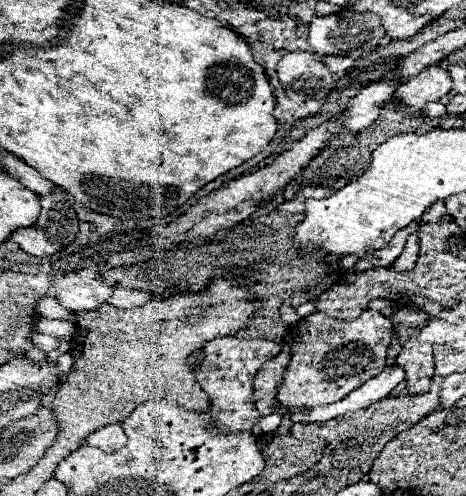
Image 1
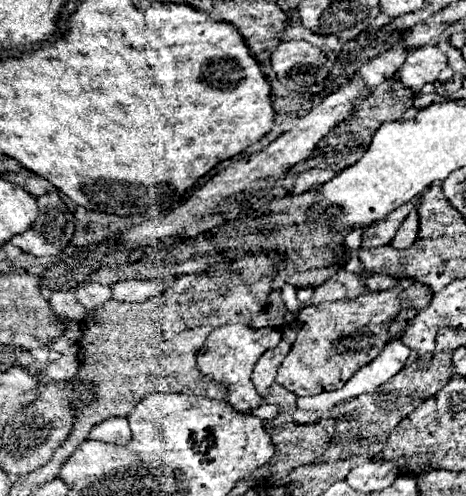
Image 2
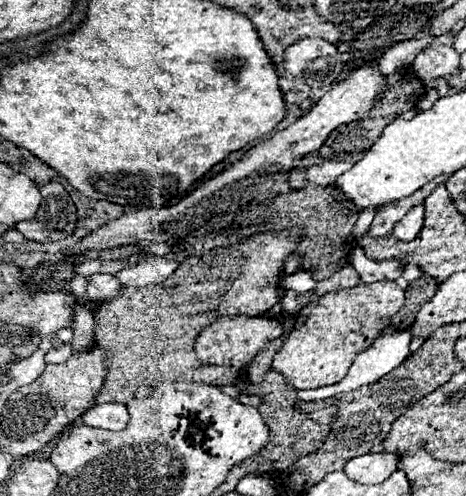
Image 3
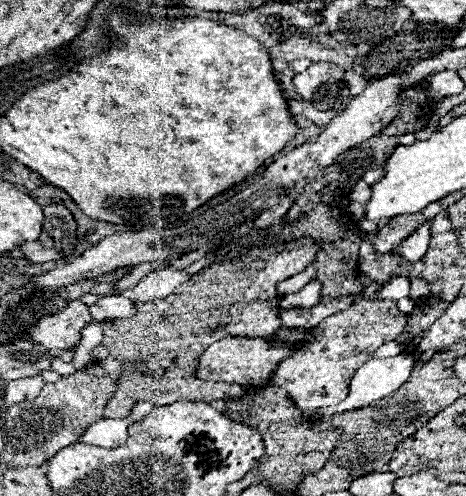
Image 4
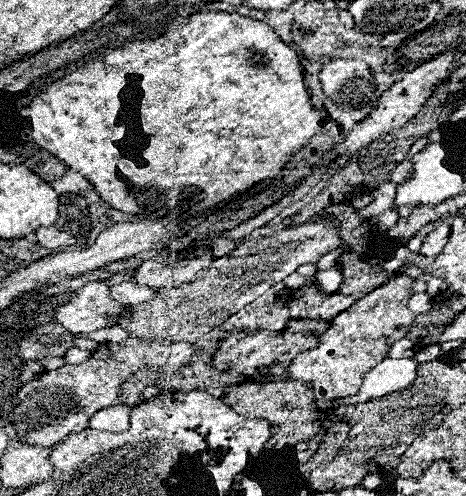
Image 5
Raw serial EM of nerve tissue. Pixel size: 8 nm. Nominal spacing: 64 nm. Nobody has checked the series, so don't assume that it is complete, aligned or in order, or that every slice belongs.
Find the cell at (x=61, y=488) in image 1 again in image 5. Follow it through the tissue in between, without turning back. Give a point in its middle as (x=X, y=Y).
(x=23, y=466)

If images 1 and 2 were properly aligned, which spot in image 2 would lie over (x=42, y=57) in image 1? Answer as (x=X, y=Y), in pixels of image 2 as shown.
(x=31, y=55)

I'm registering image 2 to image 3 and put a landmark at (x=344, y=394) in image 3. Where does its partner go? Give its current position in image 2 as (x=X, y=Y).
(x=348, y=400)

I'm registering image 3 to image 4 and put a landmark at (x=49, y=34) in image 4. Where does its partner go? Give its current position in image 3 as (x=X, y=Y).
(x=44, y=17)

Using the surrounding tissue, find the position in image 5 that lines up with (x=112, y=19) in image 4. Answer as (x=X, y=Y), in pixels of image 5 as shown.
(x=136, y=5)

